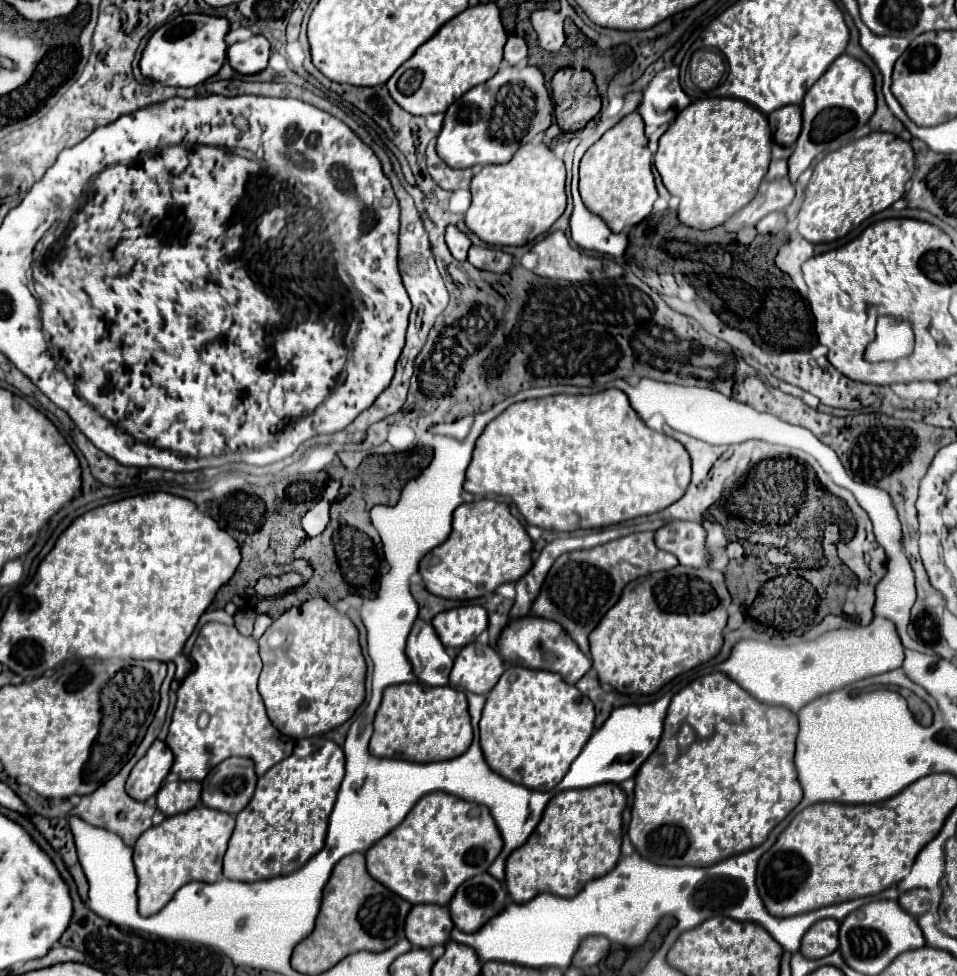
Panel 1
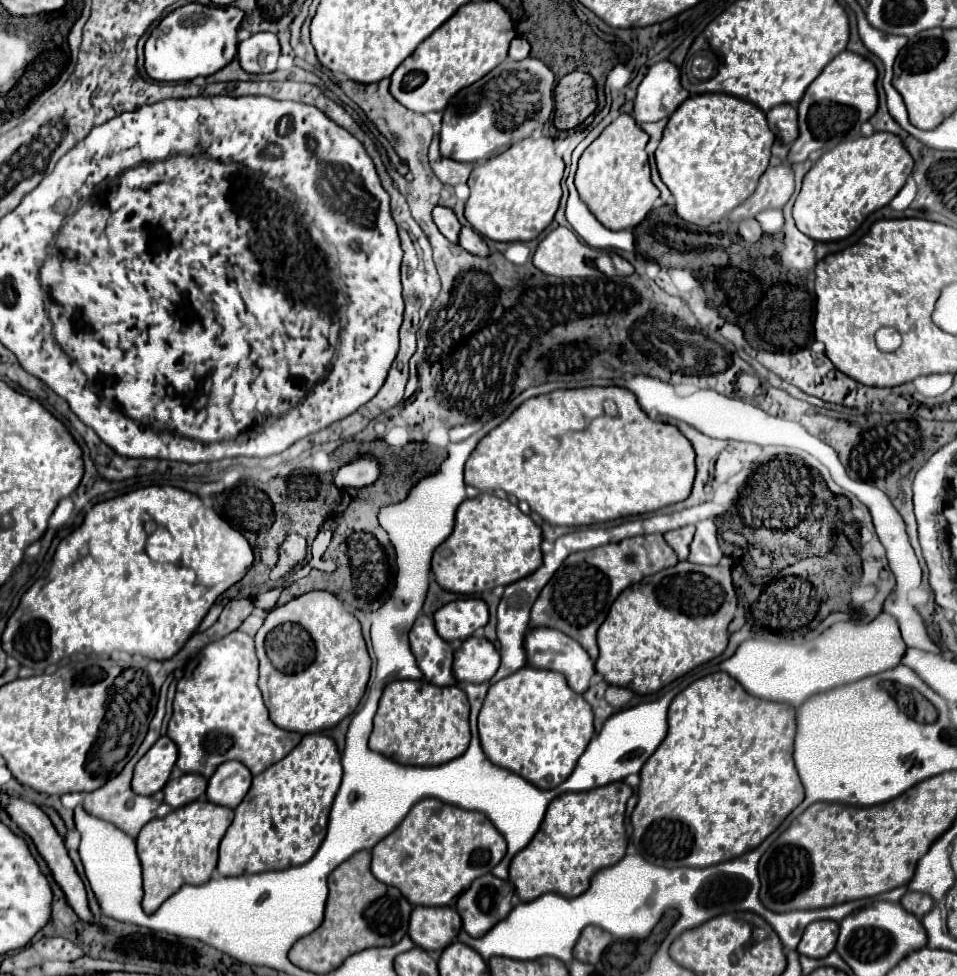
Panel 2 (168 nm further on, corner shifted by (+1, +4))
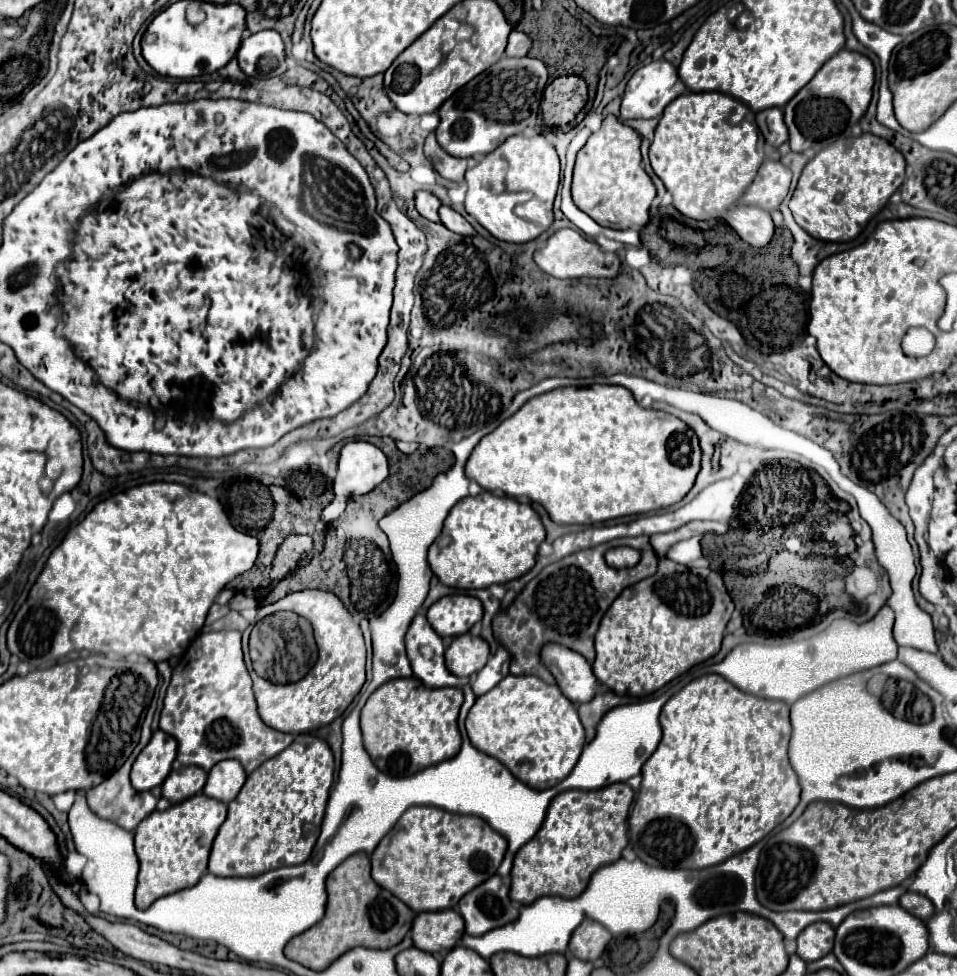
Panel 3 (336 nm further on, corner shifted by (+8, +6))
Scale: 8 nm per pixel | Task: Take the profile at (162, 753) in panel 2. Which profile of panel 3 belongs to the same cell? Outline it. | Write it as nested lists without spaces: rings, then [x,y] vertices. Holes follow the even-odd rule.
[[[155,731],[147,747],[137,755],[131,769],[131,785],[137,791],[149,791],[161,785],[171,771],[177,753],[177,741],[163,731]]]

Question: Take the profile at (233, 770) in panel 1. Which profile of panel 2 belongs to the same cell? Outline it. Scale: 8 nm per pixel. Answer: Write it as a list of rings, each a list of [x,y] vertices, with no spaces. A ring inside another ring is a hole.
[[[226,761],[210,777],[206,797],[212,803],[234,809],[248,793],[250,783],[252,783],[252,773],[248,771],[248,767],[244,767],[244,763]]]

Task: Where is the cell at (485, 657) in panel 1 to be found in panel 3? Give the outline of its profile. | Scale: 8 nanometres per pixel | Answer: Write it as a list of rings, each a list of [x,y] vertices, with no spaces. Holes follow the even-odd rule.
[[[463,633],[453,639],[445,651],[445,665],[457,677],[471,677],[479,673],[489,657],[489,645],[483,637]]]

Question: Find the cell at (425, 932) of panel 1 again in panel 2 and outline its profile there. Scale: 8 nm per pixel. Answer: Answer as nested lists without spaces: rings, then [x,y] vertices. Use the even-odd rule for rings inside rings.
[[[414,907],[408,935],[418,947],[436,951],[446,949],[458,937],[460,929],[460,915],[454,907]]]

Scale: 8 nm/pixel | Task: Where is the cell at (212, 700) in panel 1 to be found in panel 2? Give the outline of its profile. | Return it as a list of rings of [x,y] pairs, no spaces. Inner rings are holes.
[[[252,613],[242,626],[228,633],[226,637],[208,643],[200,649],[196,657],[186,663],[184,677],[178,681],[176,697],[174,697],[174,713],[168,723],[168,737],[178,745],[178,761],[176,767],[184,773],[200,773],[206,779],[216,771],[216,767],[224,761],[240,761],[244,763],[252,775],[260,775],[266,767],[274,765],[282,757],[286,757],[302,739],[300,733],[284,731],[276,727],[270,717],[268,709],[262,701],[258,681],[258,657],[256,657],[254,637],[252,633]]]

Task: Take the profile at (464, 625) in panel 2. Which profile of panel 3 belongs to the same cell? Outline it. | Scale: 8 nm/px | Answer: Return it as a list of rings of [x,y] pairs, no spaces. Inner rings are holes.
[[[447,595],[433,603],[427,621],[441,637],[457,637],[467,633],[483,617],[483,605],[471,595]]]

